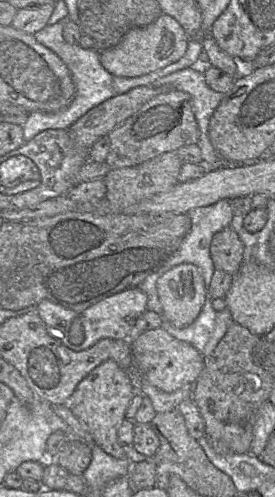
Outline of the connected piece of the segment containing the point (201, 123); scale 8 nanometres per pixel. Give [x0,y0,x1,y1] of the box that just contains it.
[113,39,232,169]

